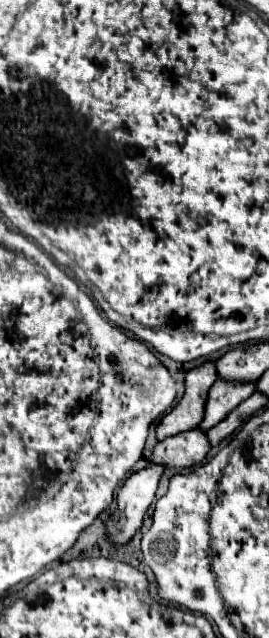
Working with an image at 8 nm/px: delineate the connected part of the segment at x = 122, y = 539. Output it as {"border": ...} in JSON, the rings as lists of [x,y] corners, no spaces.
{"border":[[[150,465],[142,471],[132,473],[126,479],[126,483],[120,487],[118,497],[116,497],[116,503],[118,503],[116,515],[122,515],[126,523],[124,523],[122,533],[114,533],[112,523],[106,525],[108,541],[112,545],[126,545],[136,535],[136,531],[142,527],[142,519],[154,499],[162,471],[164,471],[162,465]]]}

